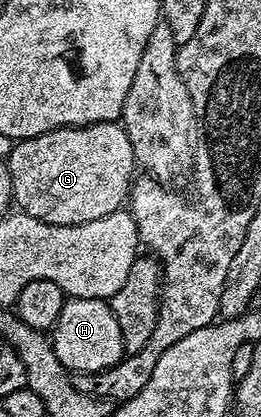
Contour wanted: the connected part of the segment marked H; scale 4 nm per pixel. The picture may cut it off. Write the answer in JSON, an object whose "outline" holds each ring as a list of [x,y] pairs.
{"outline":[[[77,297],[64,300],[50,338],[57,359],[61,359],[68,371],[100,373],[116,365],[125,356],[121,327],[106,300]]]}

